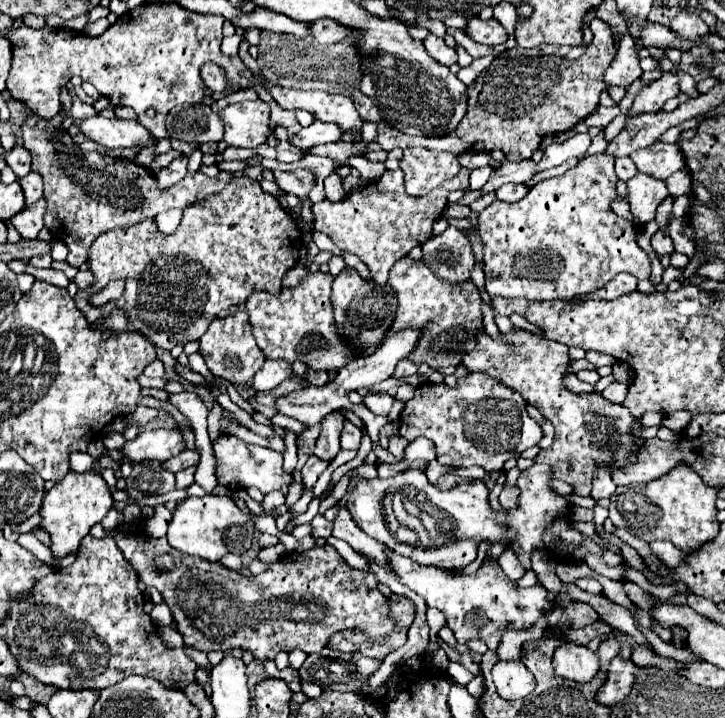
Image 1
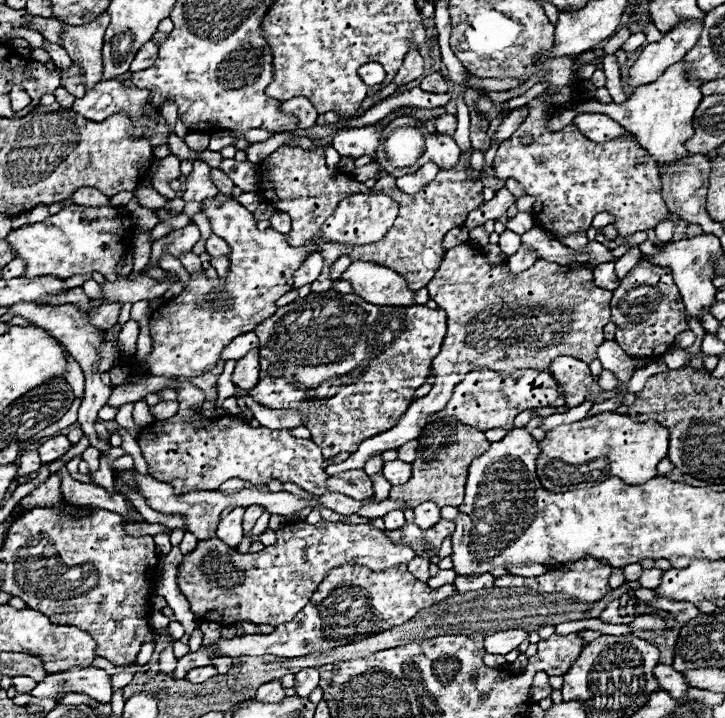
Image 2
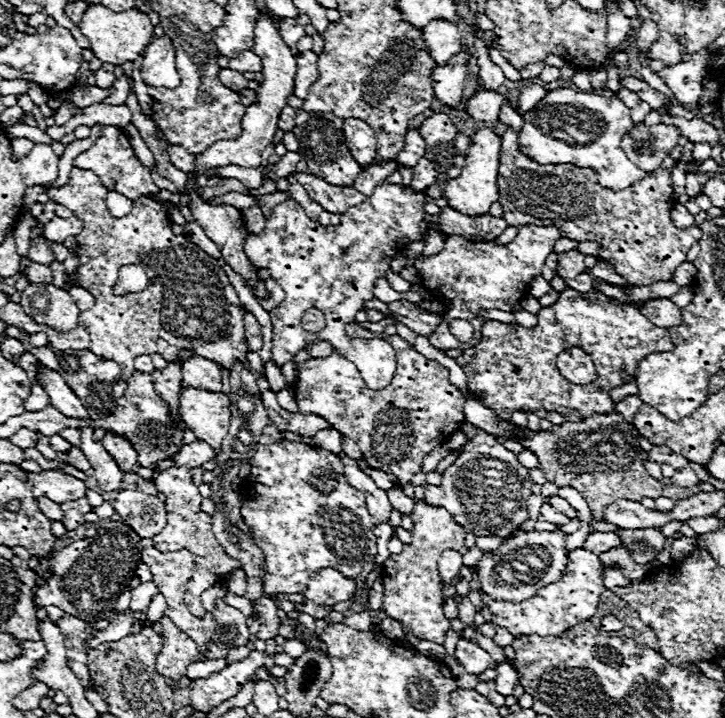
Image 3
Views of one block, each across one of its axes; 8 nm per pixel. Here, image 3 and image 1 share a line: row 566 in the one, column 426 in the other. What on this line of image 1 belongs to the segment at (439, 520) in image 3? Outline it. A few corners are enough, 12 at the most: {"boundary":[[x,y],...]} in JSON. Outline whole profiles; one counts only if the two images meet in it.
{"boundary":[[486,372],[420,384],[400,436],[438,462],[502,470],[542,428]]}

